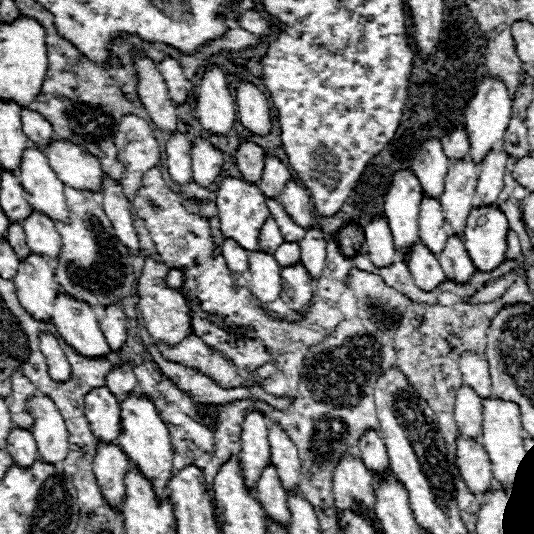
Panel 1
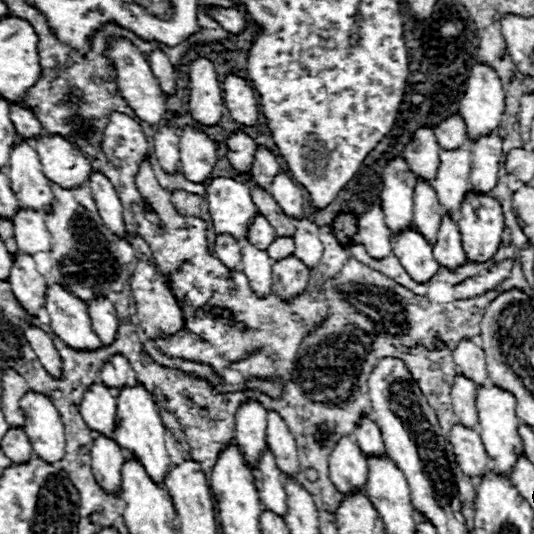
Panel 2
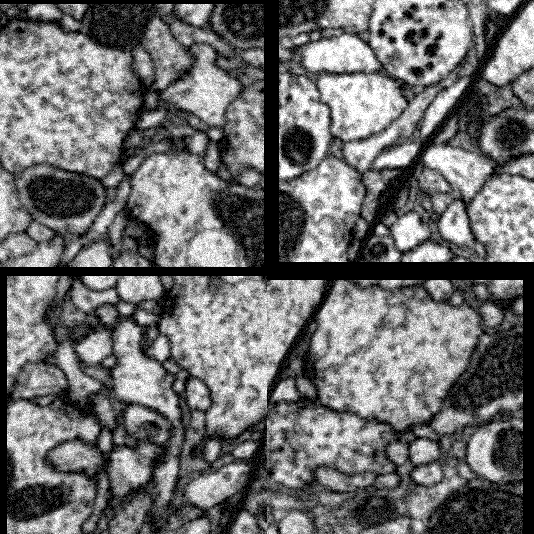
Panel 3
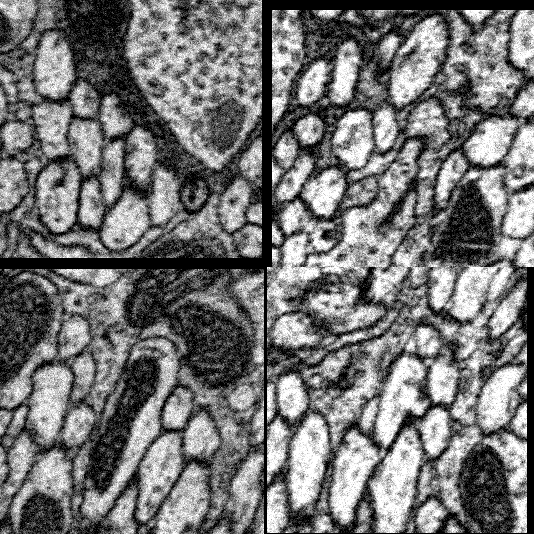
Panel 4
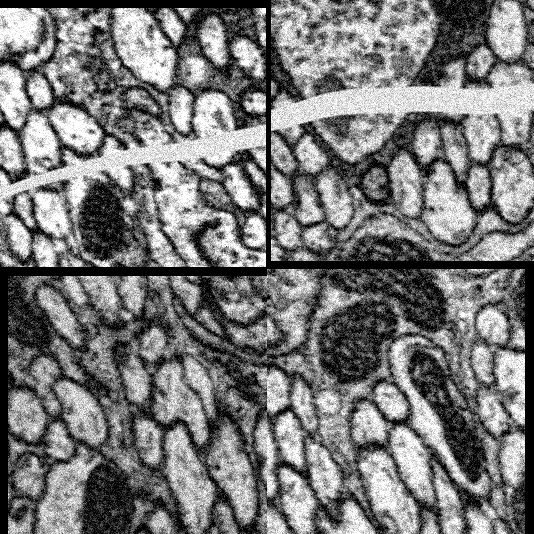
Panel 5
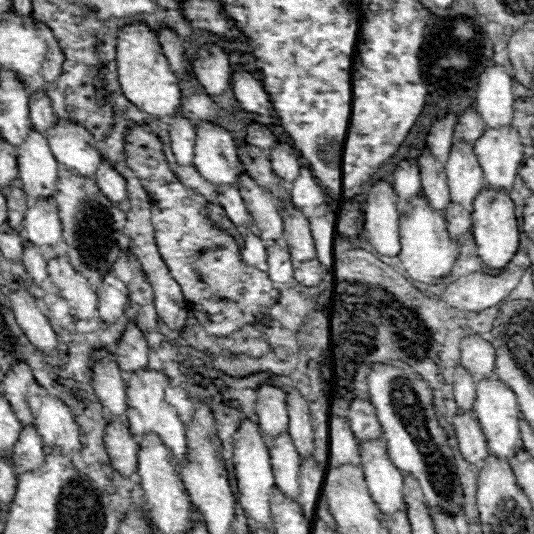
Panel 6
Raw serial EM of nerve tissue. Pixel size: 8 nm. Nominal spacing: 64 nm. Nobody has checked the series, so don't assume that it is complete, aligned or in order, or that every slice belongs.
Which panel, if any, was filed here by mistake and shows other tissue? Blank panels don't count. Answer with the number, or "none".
3

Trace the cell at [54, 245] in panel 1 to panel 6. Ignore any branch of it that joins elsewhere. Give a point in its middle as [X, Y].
[40, 224]

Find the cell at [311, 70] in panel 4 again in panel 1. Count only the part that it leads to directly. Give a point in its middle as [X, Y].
[252, 107]

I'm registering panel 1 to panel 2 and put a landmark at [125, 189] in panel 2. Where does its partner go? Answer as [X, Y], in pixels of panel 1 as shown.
[131, 185]

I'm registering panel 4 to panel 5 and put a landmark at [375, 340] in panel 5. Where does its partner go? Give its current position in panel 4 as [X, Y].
[193, 334]

